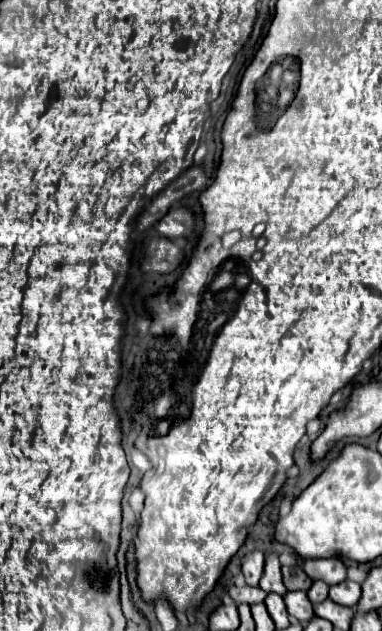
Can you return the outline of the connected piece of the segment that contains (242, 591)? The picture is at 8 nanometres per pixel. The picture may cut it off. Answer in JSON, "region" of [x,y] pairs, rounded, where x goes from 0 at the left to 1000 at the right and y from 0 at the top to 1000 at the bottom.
{"region":[[[607,927],[607,930],[597,933],[597,940],[602,940],[602,946],[607,946],[623,959],[628,959],[628,956],[670,959],[670,956],[686,956],[686,952],[696,949],[696,940],[691,940],[681,930],[649,930],[649,927],[639,927],[639,930]]]}

